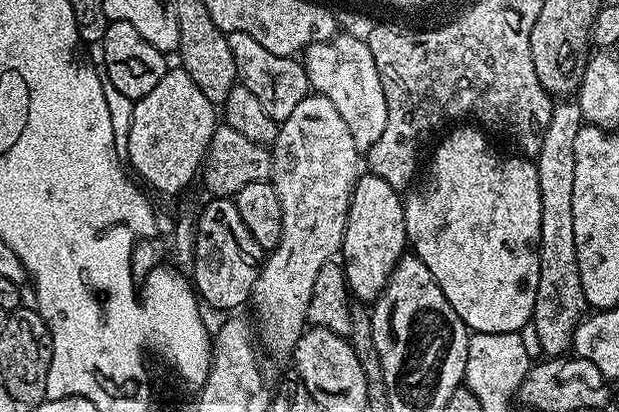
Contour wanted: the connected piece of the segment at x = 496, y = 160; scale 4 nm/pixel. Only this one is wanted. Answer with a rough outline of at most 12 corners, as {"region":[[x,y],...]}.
{"region":[[456,129],[403,197],[473,333],[529,327],[535,163]]}

